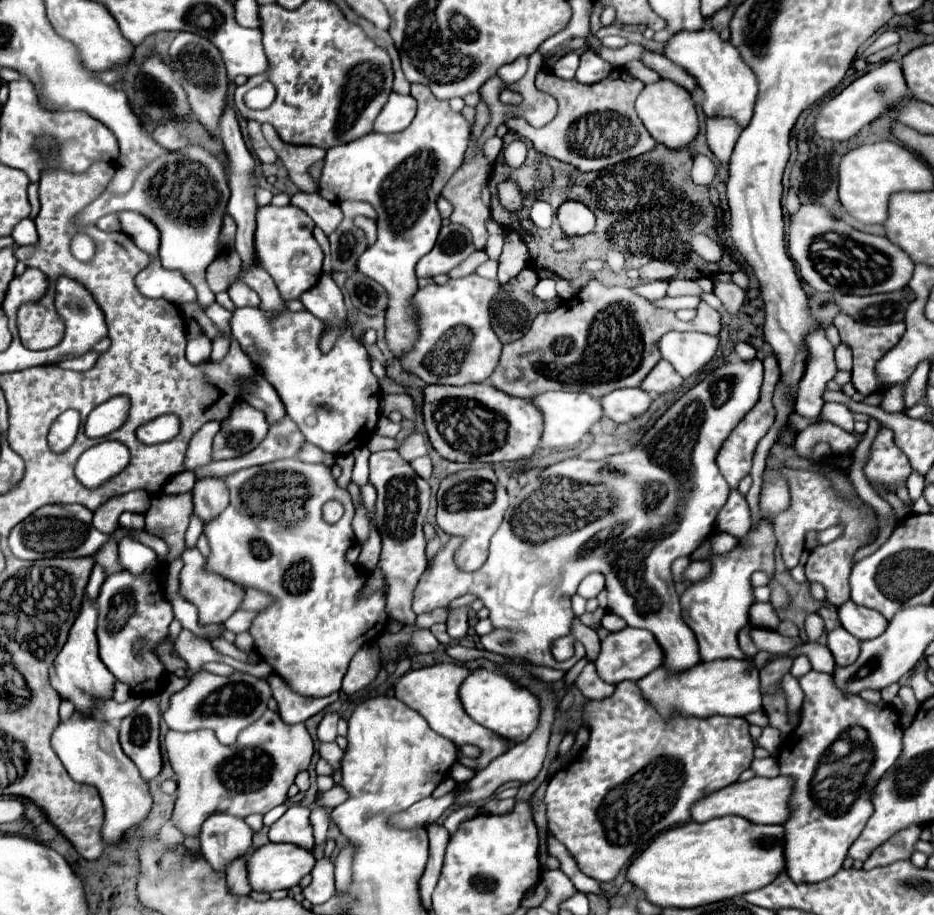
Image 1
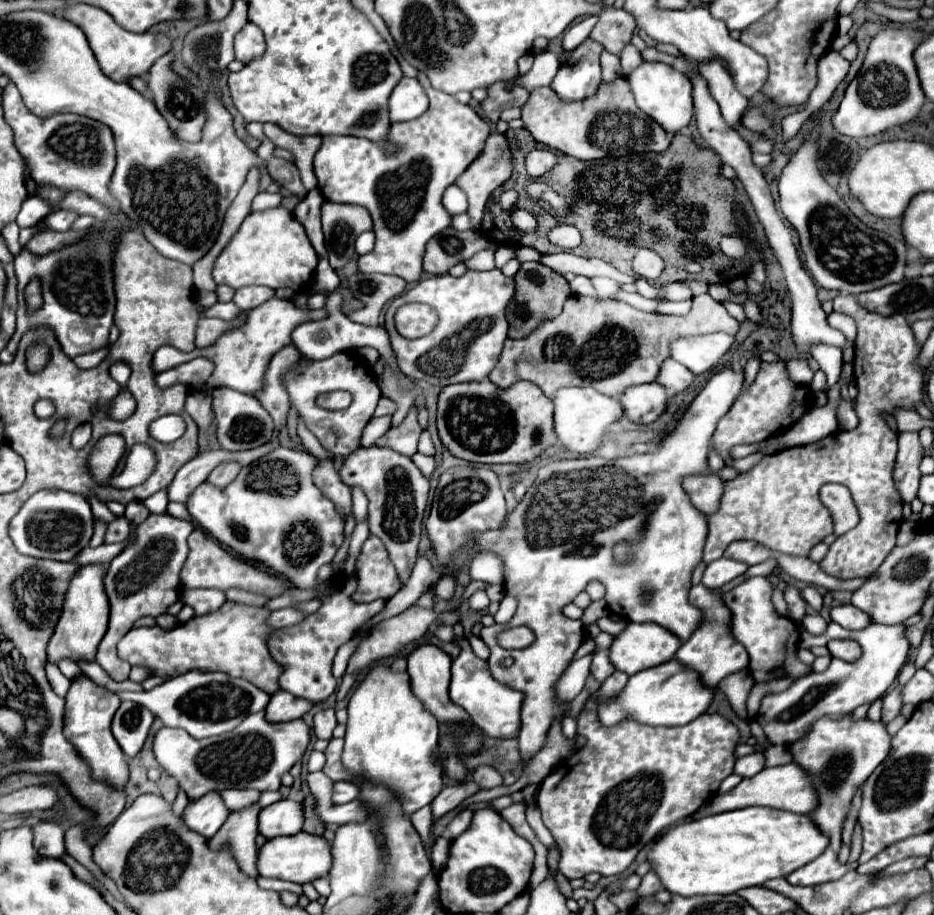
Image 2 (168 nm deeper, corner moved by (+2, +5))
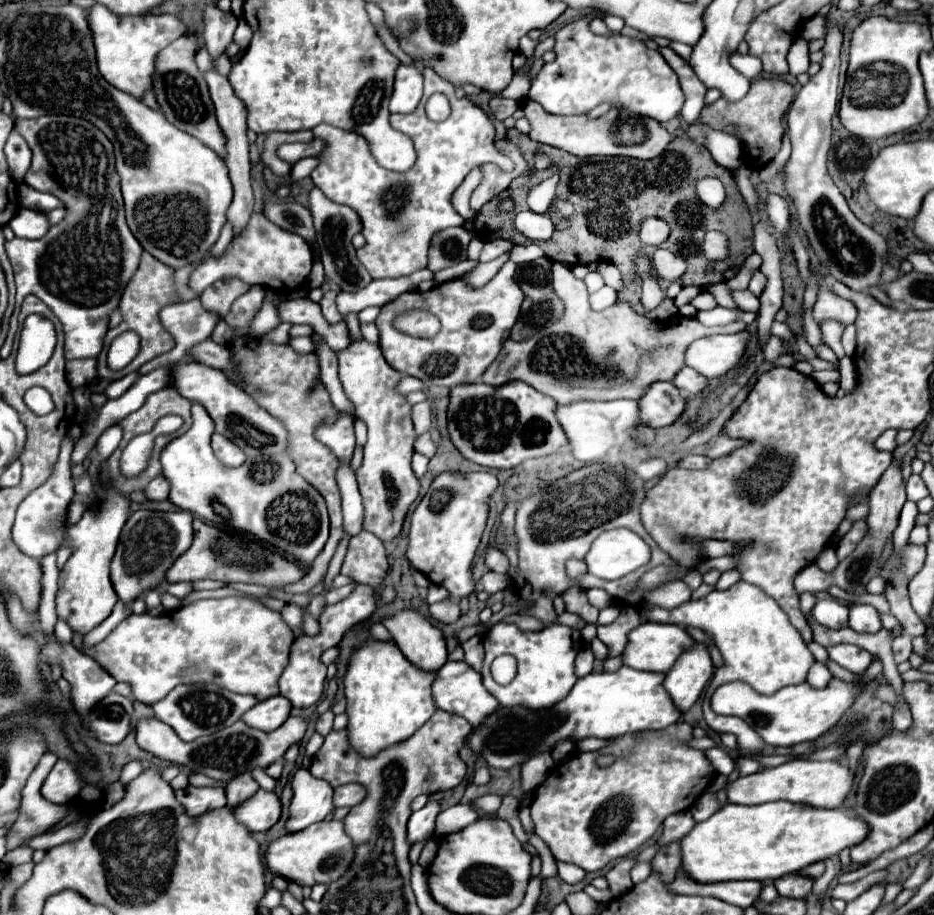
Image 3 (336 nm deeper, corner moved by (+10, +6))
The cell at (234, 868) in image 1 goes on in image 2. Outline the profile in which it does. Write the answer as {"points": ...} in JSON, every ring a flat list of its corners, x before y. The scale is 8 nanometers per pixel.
{"points":[[259,803,243,811,235,811,233,815,229,815,227,823,217,831,217,835,209,841,209,847,213,851,229,847,239,869,249,877,259,875,255,865,257,863,255,837,257,837,257,821,259,821,257,817,259,817]]}

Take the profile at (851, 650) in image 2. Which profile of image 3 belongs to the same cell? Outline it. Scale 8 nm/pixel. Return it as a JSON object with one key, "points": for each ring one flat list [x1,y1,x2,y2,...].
{"points":[[837,644,831,646,827,652,831,660,835,660,839,666,851,670,854,674,862,674,872,662,872,655,868,651,853,644]]}

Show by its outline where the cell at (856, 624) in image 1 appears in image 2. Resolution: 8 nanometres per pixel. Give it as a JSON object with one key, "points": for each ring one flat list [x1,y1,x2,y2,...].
{"points":[[835,605,831,609,831,619,843,629,865,629,871,625,871,617,853,605]]}

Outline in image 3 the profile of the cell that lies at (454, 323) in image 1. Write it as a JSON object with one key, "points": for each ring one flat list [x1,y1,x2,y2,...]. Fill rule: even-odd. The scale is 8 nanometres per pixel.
{"points":[[509,260,497,272,497,276,479,290,471,290,461,278,457,278,451,282,437,284,427,292,405,292,393,302,385,304,375,320,375,326,379,328,379,346,383,350,385,360,395,370,421,378,427,386,453,388,459,384,473,384,497,358,503,342,509,338,511,328,517,322,523,292,513,278,515,268,517,264],[409,310,427,310,435,314,441,320,441,332,431,340,413,338,409,334,399,332,393,326,393,320,401,312]]}

